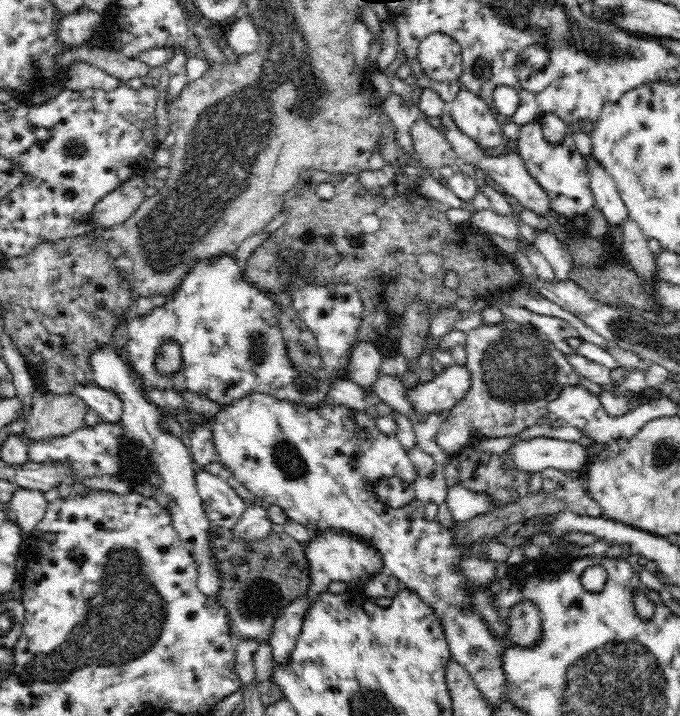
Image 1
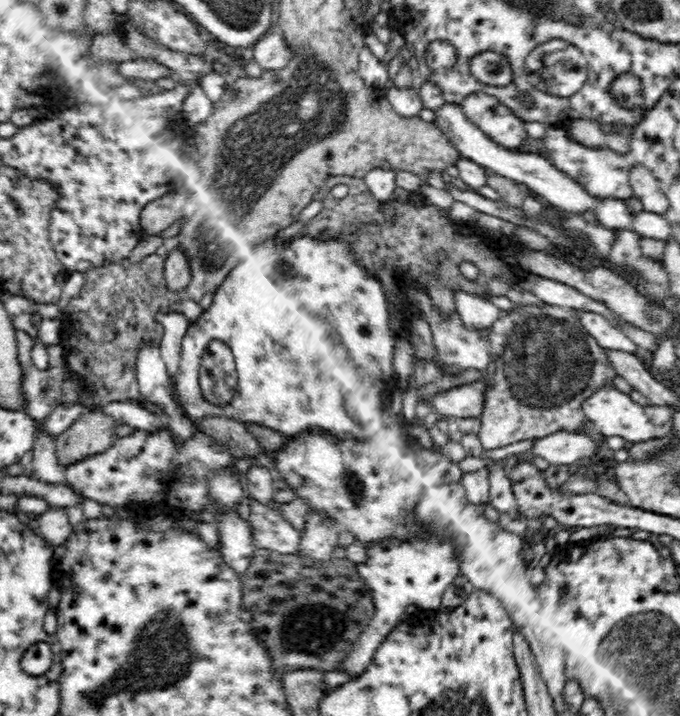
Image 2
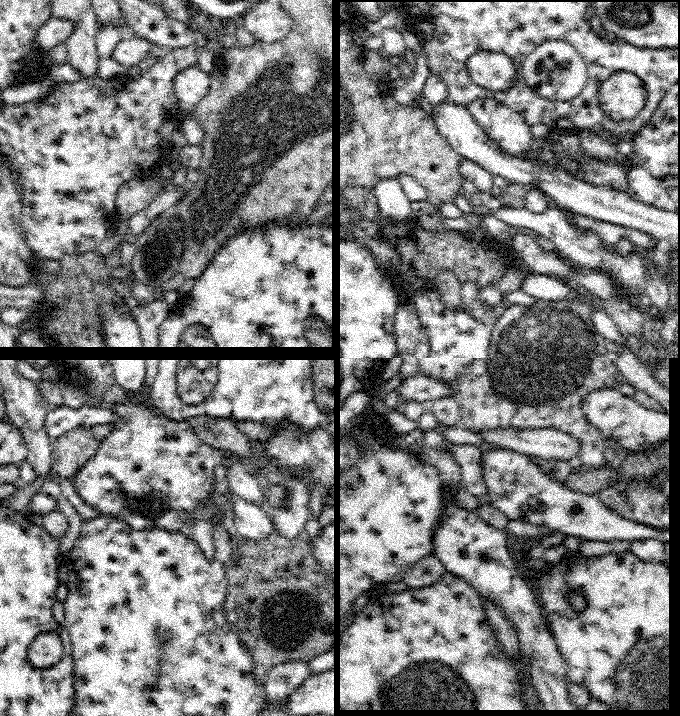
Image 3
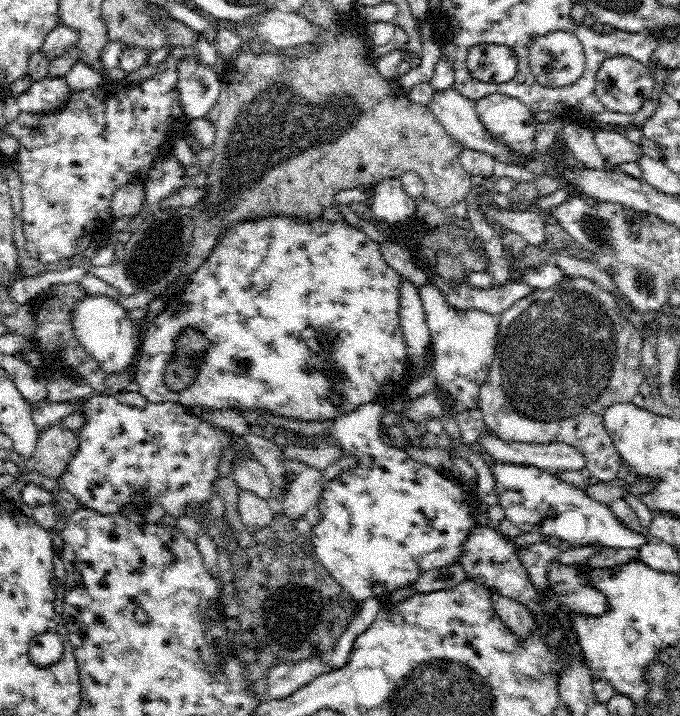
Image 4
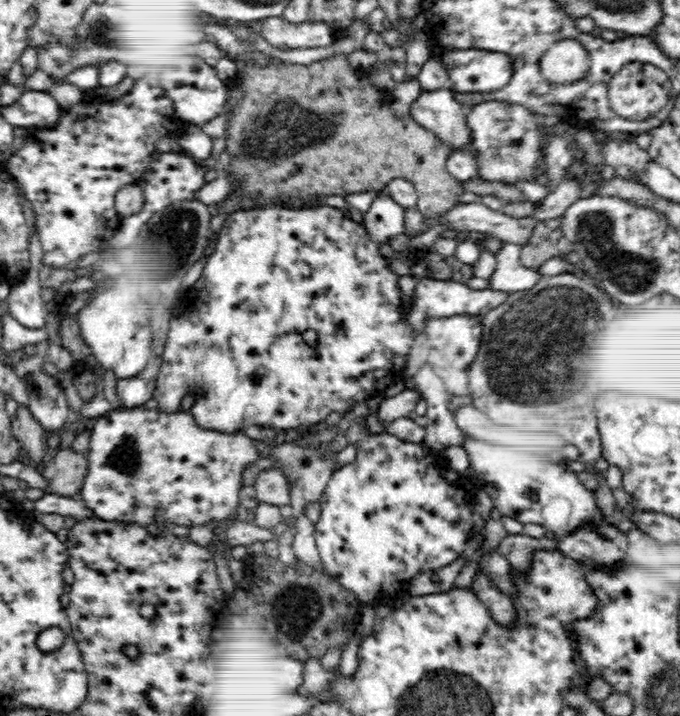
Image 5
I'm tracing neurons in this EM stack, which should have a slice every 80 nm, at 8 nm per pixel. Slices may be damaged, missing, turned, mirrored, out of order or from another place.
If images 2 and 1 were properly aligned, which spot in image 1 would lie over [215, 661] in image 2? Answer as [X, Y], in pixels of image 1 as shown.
[173, 629]

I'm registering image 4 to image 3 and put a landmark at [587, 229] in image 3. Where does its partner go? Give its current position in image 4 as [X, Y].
[599, 215]

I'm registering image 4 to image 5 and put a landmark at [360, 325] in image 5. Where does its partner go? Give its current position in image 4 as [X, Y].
[361, 324]

